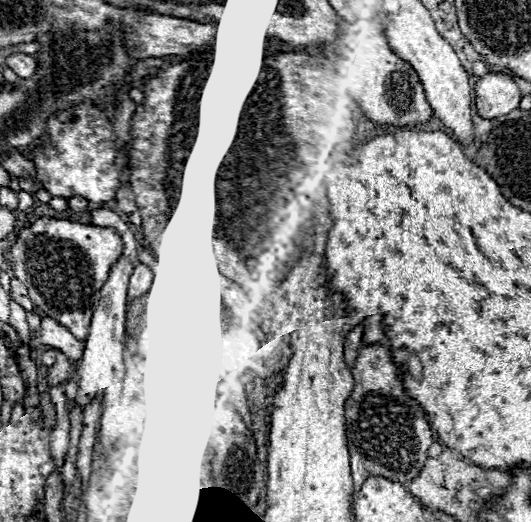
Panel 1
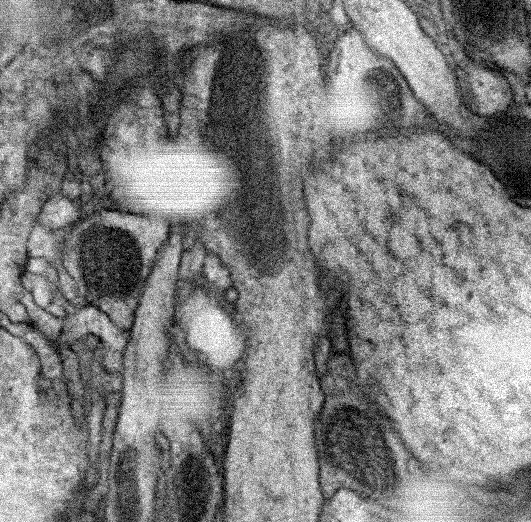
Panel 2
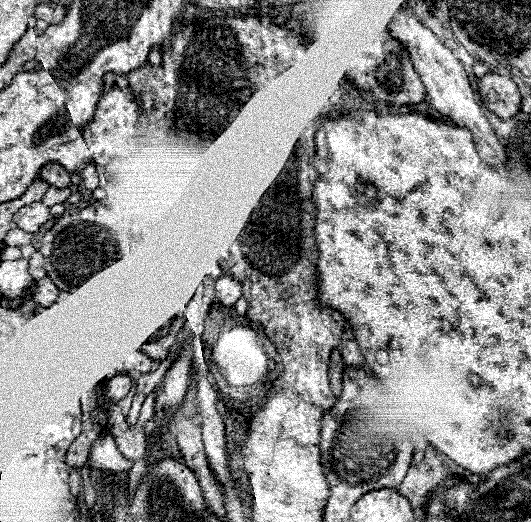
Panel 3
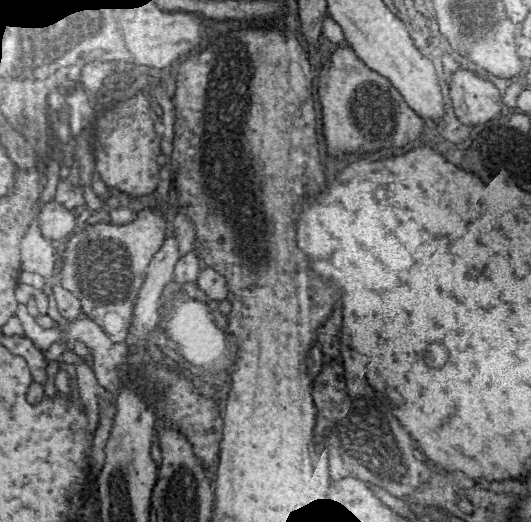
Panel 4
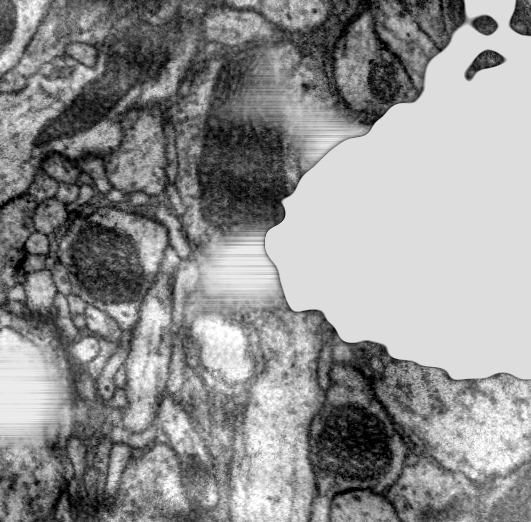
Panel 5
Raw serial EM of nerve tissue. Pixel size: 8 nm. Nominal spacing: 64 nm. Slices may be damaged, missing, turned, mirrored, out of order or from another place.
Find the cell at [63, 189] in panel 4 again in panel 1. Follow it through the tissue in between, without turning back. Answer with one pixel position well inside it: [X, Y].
[9, 199]

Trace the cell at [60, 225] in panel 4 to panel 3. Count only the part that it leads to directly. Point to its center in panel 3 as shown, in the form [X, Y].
[31, 218]

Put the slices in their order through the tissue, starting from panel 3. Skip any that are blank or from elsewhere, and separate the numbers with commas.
3, 5, 1, 2, 4

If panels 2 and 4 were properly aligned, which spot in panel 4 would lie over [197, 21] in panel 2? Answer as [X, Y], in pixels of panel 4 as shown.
[190, 33]

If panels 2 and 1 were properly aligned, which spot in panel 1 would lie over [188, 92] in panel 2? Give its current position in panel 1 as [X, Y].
[144, 103]

